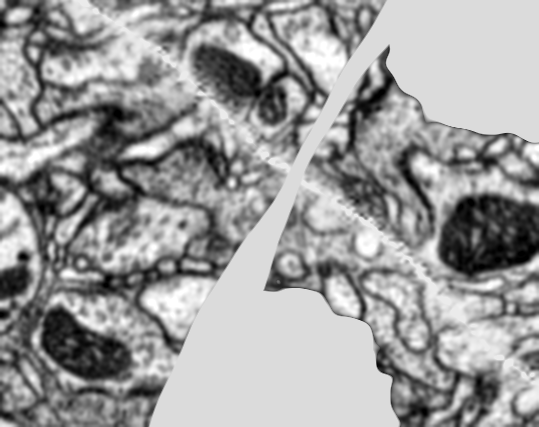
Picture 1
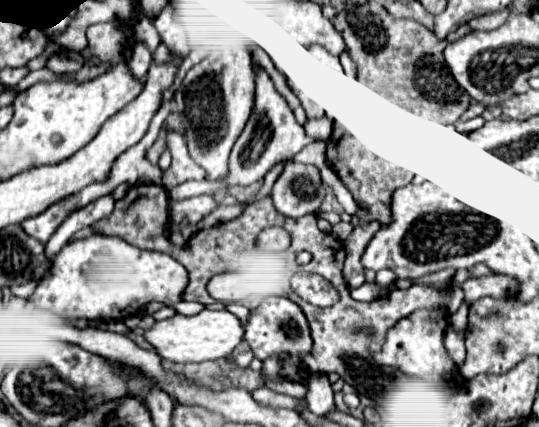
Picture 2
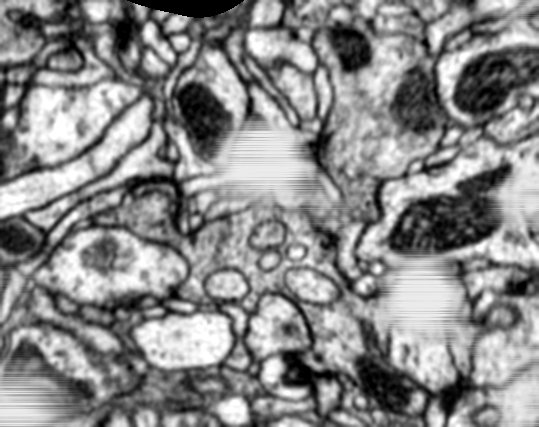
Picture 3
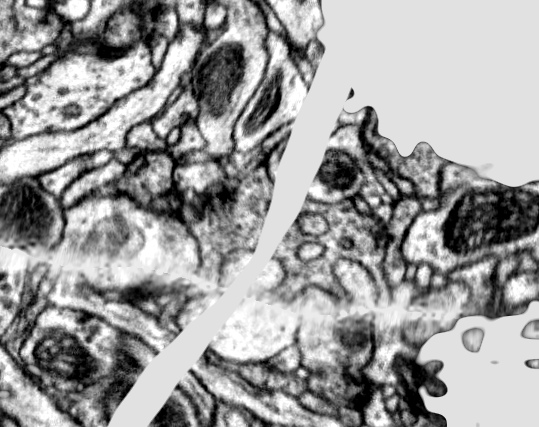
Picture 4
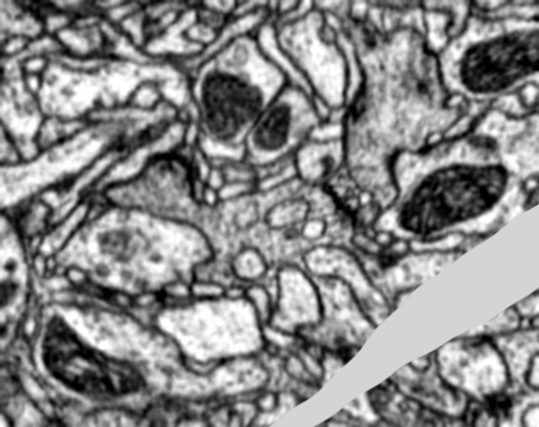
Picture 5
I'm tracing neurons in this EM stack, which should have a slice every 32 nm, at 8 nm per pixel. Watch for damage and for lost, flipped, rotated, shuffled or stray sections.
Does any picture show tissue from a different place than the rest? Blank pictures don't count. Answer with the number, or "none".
none

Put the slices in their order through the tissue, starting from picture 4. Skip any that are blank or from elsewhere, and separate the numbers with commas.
4, 2, 3, 5, 1

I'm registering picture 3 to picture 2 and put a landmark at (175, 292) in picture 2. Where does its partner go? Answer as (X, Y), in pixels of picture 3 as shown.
(174, 287)

